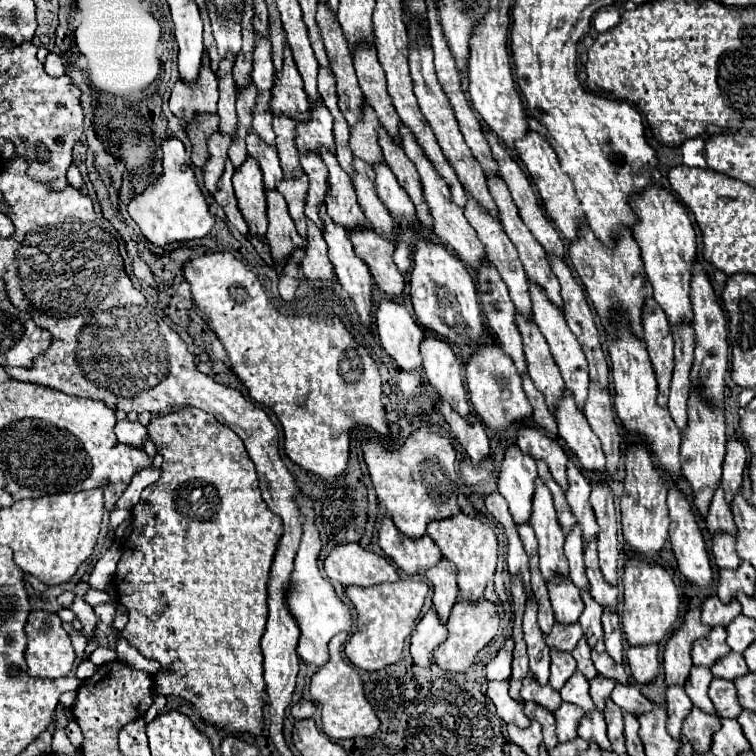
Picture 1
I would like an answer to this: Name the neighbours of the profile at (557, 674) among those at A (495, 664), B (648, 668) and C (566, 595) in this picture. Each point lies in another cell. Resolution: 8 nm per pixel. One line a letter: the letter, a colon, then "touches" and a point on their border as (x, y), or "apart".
A: apart
B: apart
C: apart

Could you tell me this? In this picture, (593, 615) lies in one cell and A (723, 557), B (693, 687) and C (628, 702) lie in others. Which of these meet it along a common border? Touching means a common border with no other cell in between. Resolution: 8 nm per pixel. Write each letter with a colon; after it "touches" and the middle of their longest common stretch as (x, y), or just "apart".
A: apart
B: apart
C: apart

